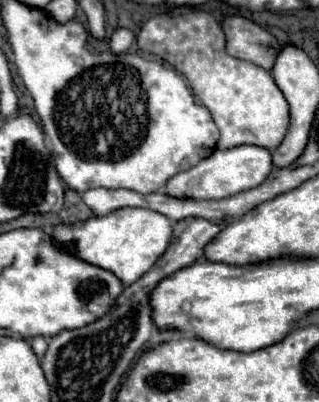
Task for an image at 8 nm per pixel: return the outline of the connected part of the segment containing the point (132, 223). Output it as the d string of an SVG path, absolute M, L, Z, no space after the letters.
M119 208L105 216L89 216L81 226L57 224L53 230L53 240L61 248L71 248L71 252L99 268L113 272L125 286L141 278L165 252L173 236L173 222L163 214L147 208Z

